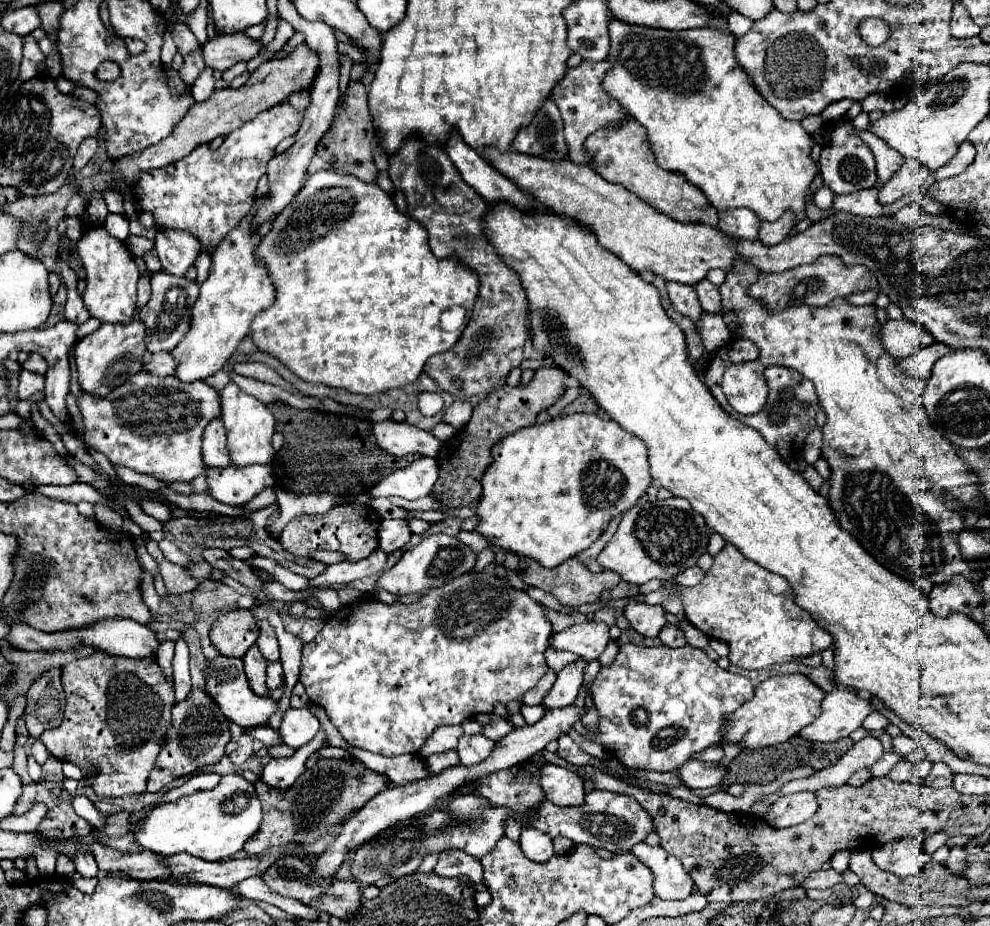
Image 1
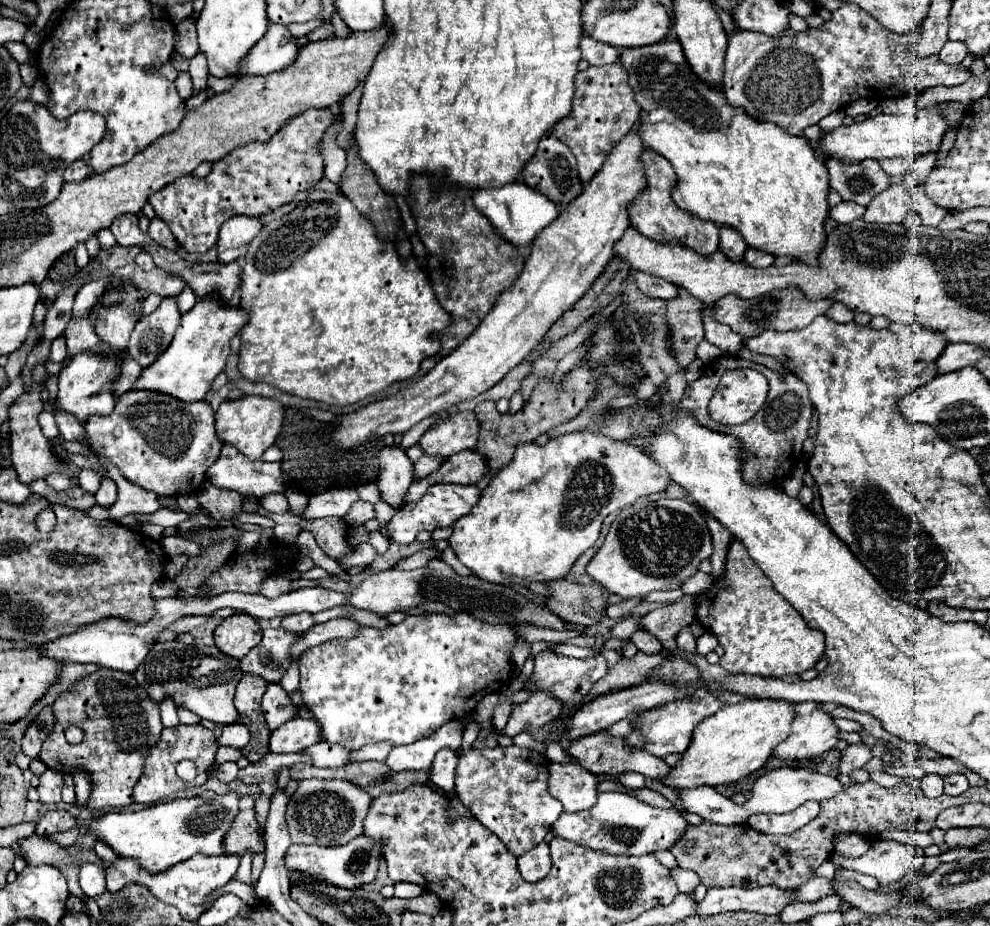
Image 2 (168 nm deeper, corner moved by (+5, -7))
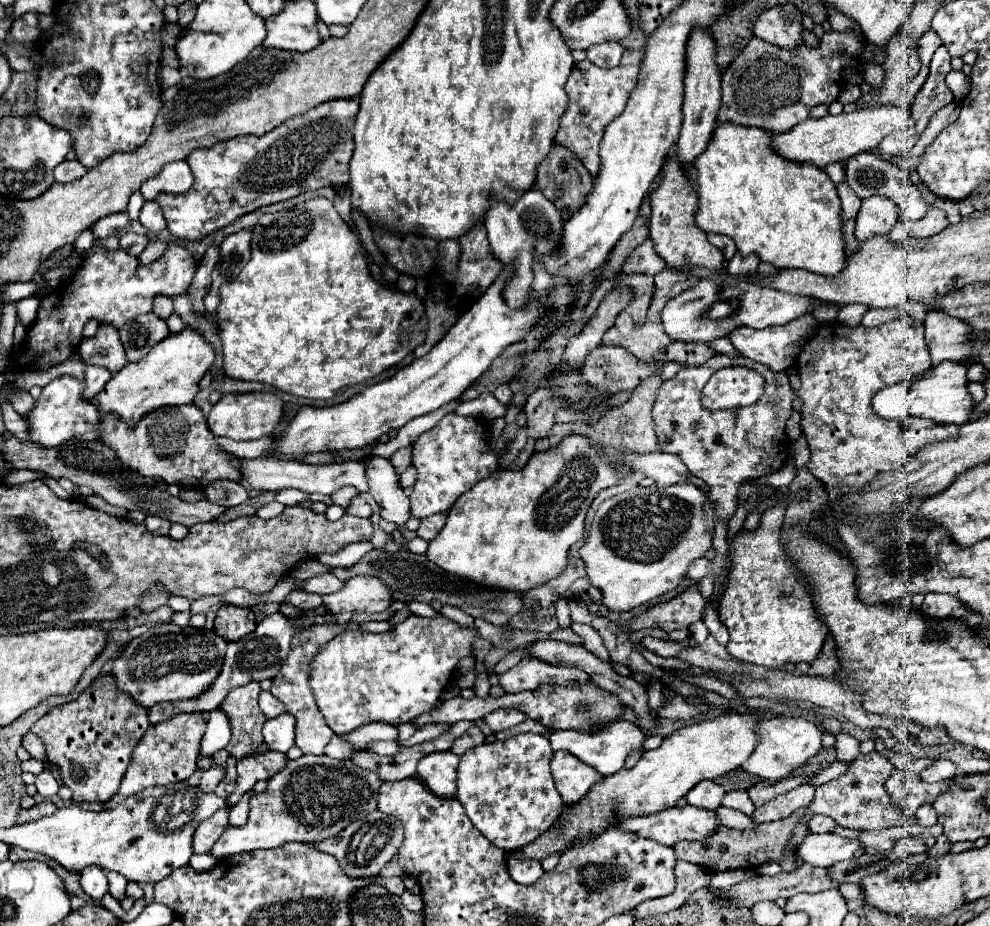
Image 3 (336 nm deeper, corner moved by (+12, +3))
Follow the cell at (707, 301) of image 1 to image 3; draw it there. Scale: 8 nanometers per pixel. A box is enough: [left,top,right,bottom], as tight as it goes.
[727,312,817,372]

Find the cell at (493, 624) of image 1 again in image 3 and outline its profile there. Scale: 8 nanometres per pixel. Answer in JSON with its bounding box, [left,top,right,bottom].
[309,614,479,734]

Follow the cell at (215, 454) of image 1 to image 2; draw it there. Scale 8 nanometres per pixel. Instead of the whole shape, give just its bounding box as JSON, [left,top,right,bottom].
[208,446,290,498]

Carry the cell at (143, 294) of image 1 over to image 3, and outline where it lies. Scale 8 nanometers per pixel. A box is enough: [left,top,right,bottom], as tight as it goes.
[153,296,173,320]

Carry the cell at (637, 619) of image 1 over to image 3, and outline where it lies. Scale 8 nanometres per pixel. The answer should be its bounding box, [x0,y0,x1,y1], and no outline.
[641,636,687,658]

